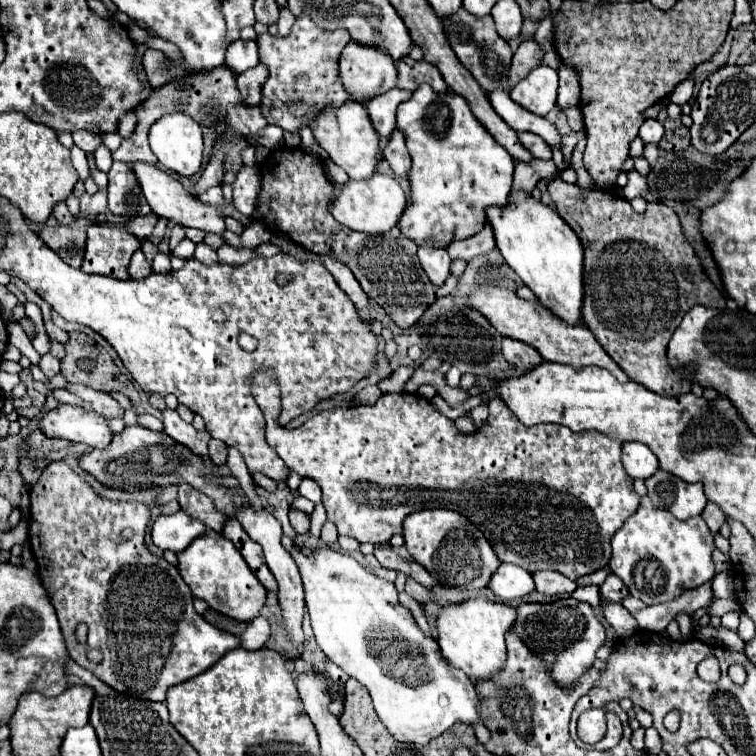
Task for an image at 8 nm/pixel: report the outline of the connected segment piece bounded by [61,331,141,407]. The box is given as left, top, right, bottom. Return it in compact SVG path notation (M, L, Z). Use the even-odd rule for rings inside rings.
M81 331L69 333L69 341L65 343L65 357L61 359L61 373L65 375L65 379L69 383L85 385L85 387L91 387L91 389L101 391L101 393L119 391L119 393L129 397L133 407L137 407L141 403L141 395L135 391L135 385L127 379L127 375L121 375L121 369L113 363L109 353L105 349L101 349L91 337L87 337Z

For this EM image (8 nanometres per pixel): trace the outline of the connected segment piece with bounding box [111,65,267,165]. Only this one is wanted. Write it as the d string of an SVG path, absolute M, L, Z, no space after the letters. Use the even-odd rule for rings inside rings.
M223 65L223 69L211 69L208 72L185 75L179 77L179 81L187 81L187 89L179 89L179 85L169 83L165 89L153 91L151 97L143 103L143 107L139 107L135 111L137 113L135 133L131 139L125 139L117 151L111 153L113 161L143 161L143 163L157 165L155 155L151 153L151 147L149 147L149 141L145 139L145 135L151 129L151 125L155 121L159 121L159 117L163 117L167 113L175 113L175 109L187 113L189 117L195 117L195 121L199 121L201 127L217 129L217 121L223 121L225 127L237 131L237 133L243 133L247 137L253 137L257 131L261 131L267 125L267 121L261 113L261 107L249 107L243 103L241 93L237 89L235 73L231 73L231 69L227 69L227 65Z

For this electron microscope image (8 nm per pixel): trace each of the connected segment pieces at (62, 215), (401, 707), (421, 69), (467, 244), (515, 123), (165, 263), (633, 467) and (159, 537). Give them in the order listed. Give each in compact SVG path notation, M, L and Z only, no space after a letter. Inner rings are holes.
M65 201L63 203L57 203L55 207L53 207L53 217L59 221L59 223L63 223L63 225L69 225L69 223L73 223L73 215L71 215L71 211L67 209L67 205L65 205Z
M293 547L291 555L301 571L305 605L321 651L349 677L357 679L369 689L379 719L397 741L427 745L431 739L439 737L459 721L467 725L483 721L477 713L479 697L475 693L475 685L465 673L459 673L459 669L443 659L433 637L421 633L411 611L399 603L399 593L393 583L379 579L351 555L335 551L331 547L313 549L311 555L303 555L299 547Z
M405 57L401 63L399 63L399 81L397 81L397 87L401 89L409 89L409 87L419 87L421 83L429 83L433 89L437 89L437 93L443 93L447 91L447 85L445 81L441 79L441 73L435 65L427 63L427 61L411 61L409 57ZM403 67L409 69L411 73L409 75L403 75Z
M487 223L485 229L465 241L455 241L449 245L449 257L455 261L455 259L463 259L463 261L471 261L475 255L481 255L481 253L487 253L495 247L495 239L493 239L493 231L491 231L491 225Z
M493 91L489 93L489 101L493 105L493 109L501 115L501 119L515 131L531 131L539 137L543 137L551 147L561 147L561 135L559 129L549 123L545 117L537 117L531 111L519 107L507 91Z
M157 253L155 259L153 259L153 271L155 273L169 273L171 271L171 259L169 259L169 255Z
M625 443L621 461L631 479L647 479L659 469L653 451L643 443Z
M183 509L173 515L159 515L153 523L153 543L163 551L179 553L193 539L203 535L205 525L197 519L191 519Z

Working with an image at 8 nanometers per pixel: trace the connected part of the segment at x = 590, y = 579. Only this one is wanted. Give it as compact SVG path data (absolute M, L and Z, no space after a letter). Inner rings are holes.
M601 569L601 571L595 571L595 573L587 575L587 577L577 579L577 585L601 585L607 575L609 575L609 569Z

